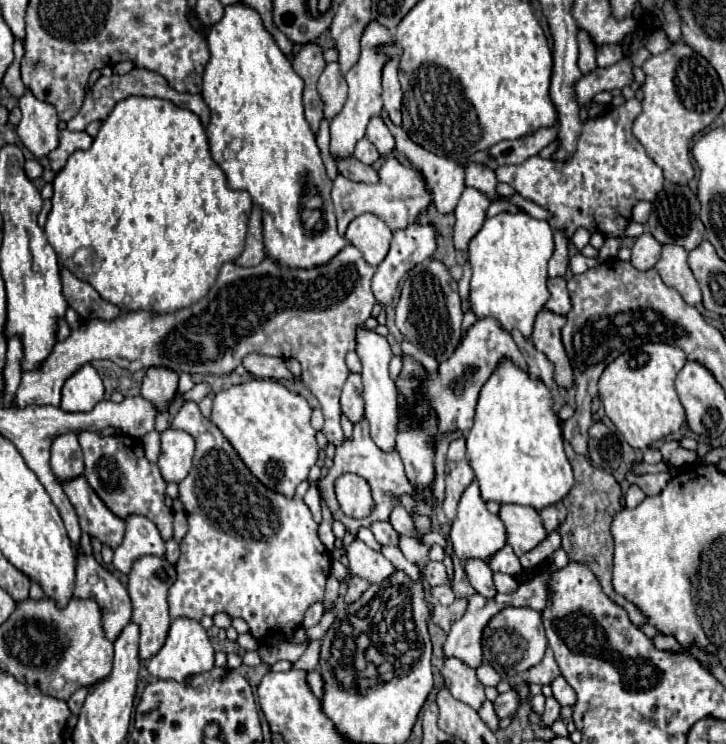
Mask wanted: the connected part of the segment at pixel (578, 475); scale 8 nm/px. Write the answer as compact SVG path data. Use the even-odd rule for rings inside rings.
M564 440L564 450L566 450L566 456L574 468L574 478L576 478L576 484L574 488L570 490L570 502L568 502L568 496L562 500L566 510L568 510L568 504L570 504L570 522L568 518L564 520L564 524L560 524L558 532L562 536L562 550L568 554L570 562L580 562L580 564L586 564L594 574L596 578L600 580L600 586L602 590L616 602L620 604L622 608L626 608L632 624L636 626L644 626L648 620L646 616L632 604L628 602L624 596L616 594L614 588L612 588L612 556L614 556L614 540L612 540L612 534L610 534L610 524L612 524L612 518L622 510L622 490L620 490L620 484L614 480L614 476L610 472L604 472L600 468L594 468L590 464L590 460L578 456L572 446Z

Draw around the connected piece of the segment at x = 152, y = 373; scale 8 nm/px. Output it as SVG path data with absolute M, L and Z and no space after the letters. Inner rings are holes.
M148 368L146 370L140 394L148 402L152 402L158 410L158 414L156 414L158 432L164 432L166 428L170 428L168 406L174 400L176 386L178 386L178 374L174 370L166 370L166 368Z

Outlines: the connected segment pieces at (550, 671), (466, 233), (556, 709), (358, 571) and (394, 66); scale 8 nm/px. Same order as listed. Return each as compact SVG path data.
M548 648L546 654L544 654L544 660L542 660L540 664L532 666L532 668L526 672L524 678L526 678L528 684L546 686L546 684L552 684L552 680L554 680L556 676L560 676L560 668L558 668L558 664L556 664L556 660L554 660L552 650Z
M466 188L456 206L454 224L454 248L466 250L468 242L478 234L486 220L490 200L476 188Z
M548 698L544 714L542 714L542 726L550 728L558 720L558 716L560 716L560 704L554 698Z
M354 538L348 548L336 548L332 552L334 560L340 560L342 556L348 558L348 566L354 576L360 576L372 584L380 584L394 572L394 566L380 552L368 548L358 538Z
M386 46L384 52L390 56L390 62L384 66L384 72L382 72L384 112L396 126L400 126L400 122L402 122L402 114L400 114L402 92L400 92L400 82L398 82L398 60L400 60L402 50L398 46Z

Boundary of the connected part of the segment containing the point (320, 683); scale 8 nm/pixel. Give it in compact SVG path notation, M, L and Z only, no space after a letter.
M312 670L312 672L308 674L308 684L310 684L312 692L314 692L318 698L324 696L324 680L322 680L322 676L320 676L318 670Z

